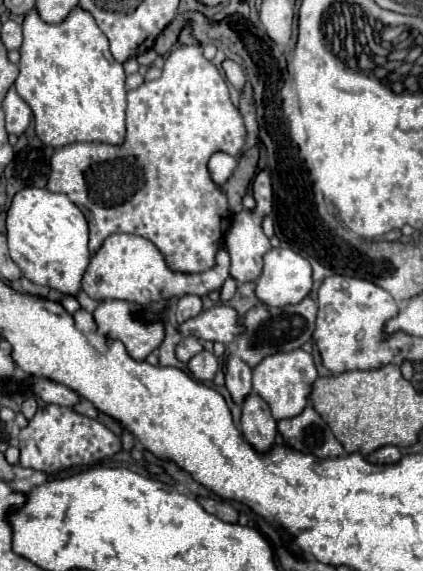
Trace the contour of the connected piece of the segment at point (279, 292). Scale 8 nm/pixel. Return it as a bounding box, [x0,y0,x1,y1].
[256,249,312,307]

